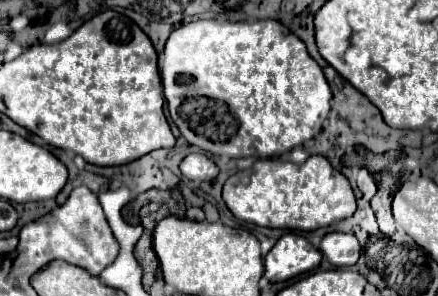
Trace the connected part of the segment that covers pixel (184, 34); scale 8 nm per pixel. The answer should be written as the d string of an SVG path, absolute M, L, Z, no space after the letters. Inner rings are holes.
M197 20L171 32L161 68L169 114L181 136L209 154L271 158L291 152L313 138L329 114L331 90L319 64L307 54L305 44L277 20L217 22Z

